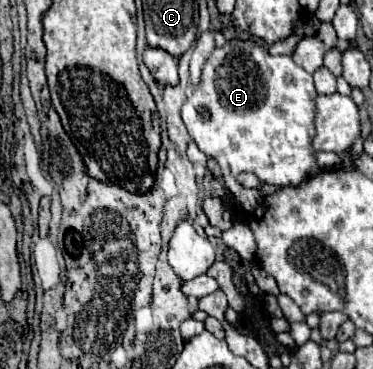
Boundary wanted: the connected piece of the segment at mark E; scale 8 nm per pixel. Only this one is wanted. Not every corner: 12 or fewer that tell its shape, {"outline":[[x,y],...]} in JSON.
{"outline":[[250,41],[214,49],[182,119],[234,183],[320,171],[312,75]]}

